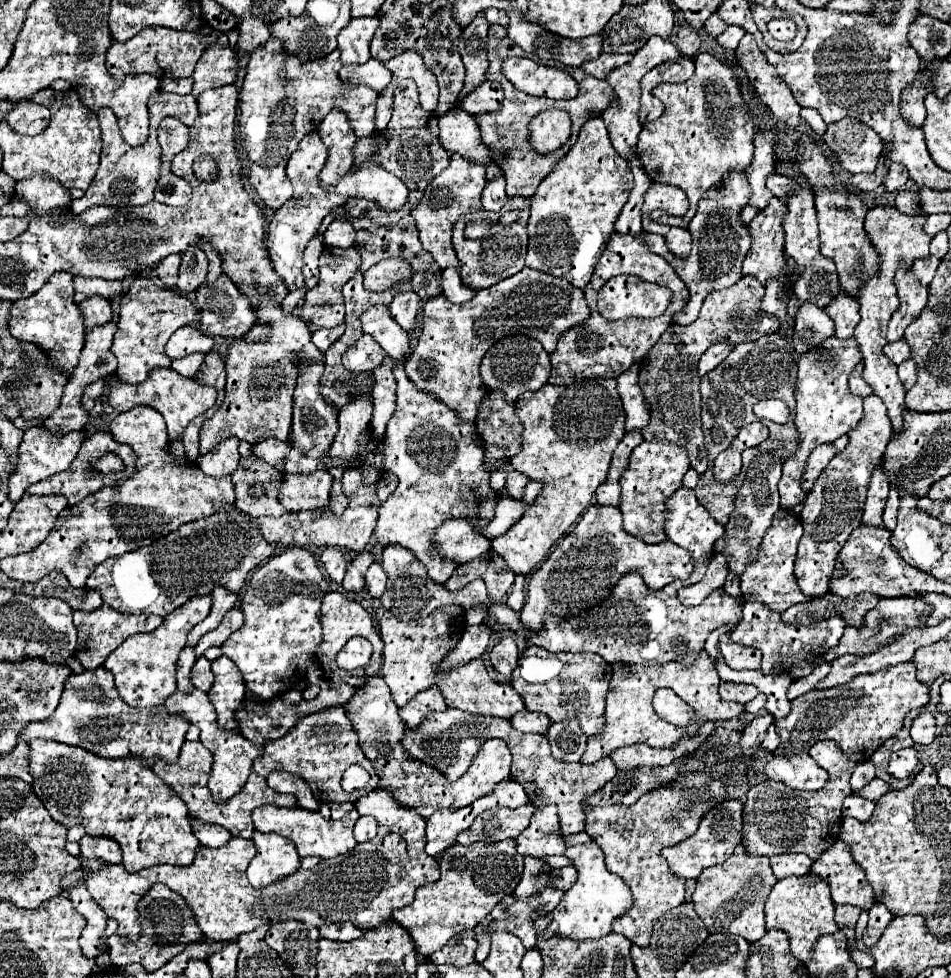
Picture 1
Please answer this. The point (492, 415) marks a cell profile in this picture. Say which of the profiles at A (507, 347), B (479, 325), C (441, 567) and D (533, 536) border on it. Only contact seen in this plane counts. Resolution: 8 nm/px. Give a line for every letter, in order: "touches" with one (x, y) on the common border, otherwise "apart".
A: touches (502, 395)
B: touches (478, 404)
C: touches (483, 458)
D: touches (521, 433)

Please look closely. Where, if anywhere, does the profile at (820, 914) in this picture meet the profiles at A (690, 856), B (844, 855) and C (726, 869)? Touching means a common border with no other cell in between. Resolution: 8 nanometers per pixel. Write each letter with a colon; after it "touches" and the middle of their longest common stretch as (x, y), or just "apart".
A: apart
B: touches (828, 885)
C: touches (764, 904)

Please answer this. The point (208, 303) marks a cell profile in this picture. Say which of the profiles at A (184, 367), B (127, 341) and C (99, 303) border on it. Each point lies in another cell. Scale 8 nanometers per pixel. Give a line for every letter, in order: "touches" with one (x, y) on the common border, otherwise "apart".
A: apart
B: touches (196, 307)
C: apart

